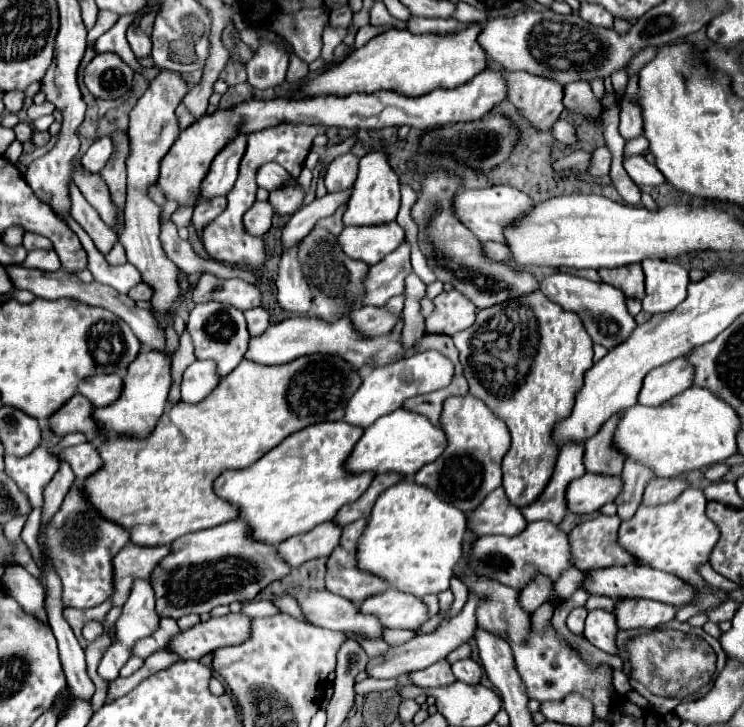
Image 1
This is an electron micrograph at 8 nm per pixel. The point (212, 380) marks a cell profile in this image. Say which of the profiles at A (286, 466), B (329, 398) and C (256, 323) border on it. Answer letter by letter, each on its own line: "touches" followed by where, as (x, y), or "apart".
A: apart
B: touches (203, 397)
C: apart

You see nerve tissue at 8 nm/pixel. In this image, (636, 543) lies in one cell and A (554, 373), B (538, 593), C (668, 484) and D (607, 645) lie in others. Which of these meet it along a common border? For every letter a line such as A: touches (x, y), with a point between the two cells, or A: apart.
A: apart
B: apart
C: touches (667, 501)
D: apart

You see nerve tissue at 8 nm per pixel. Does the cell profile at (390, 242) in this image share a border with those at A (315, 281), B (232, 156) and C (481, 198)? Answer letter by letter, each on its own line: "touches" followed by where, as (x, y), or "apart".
A: touches (349, 255)
B: apart
C: apart

